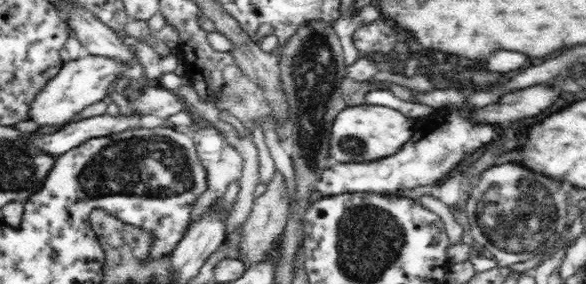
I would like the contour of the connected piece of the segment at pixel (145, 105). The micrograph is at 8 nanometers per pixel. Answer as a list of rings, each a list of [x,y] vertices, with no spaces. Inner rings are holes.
[[[151,86],[143,90],[143,94],[135,100],[133,106],[137,113],[155,114],[162,119],[168,119],[174,114],[186,111],[186,102],[177,92],[173,93],[167,88],[153,90]]]

